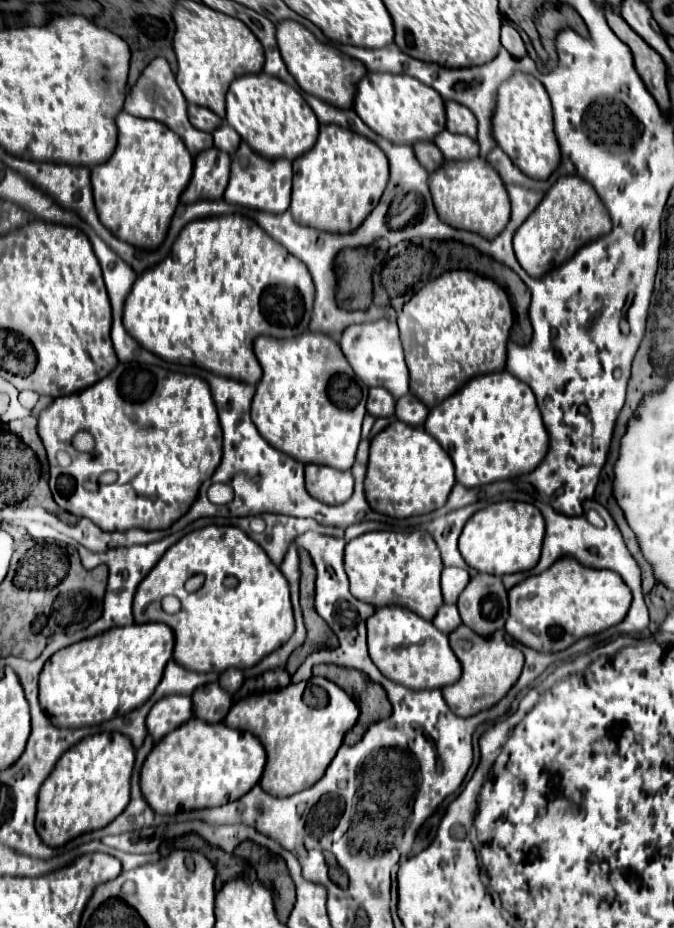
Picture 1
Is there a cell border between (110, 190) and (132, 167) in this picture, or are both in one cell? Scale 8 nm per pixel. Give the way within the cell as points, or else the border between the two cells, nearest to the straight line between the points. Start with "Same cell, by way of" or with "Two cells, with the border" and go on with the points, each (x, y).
Same cell, by way of (121, 177)

